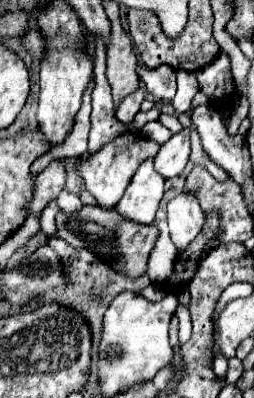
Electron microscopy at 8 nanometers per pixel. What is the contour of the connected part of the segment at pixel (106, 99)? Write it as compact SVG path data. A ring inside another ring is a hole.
M95 40L97 54L95 54L95 88L93 88L93 112L91 112L91 132L89 132L89 152L95 152L107 140L117 138L121 132L127 130L123 122L115 118L115 104L111 96L111 86L105 76L105 46L101 40Z

